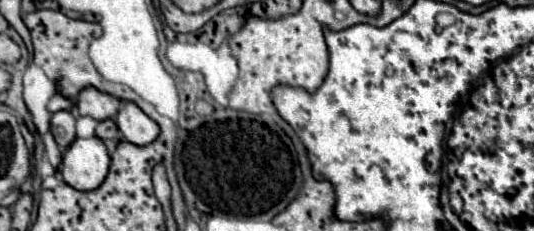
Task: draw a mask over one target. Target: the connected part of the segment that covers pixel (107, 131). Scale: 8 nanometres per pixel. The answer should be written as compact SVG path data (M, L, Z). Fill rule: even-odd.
M105 120L105 122L99 122L97 124L97 130L95 130L95 136L101 138L101 140L111 140L111 138L119 138L119 130L117 130L117 124L113 120Z

